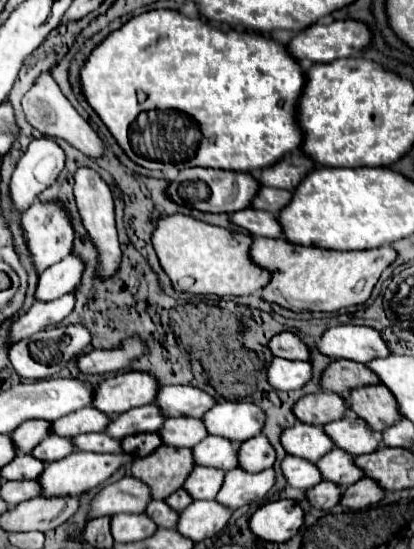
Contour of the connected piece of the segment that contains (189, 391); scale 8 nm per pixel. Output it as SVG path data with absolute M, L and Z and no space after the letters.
M161 386L155 402L163 408L163 412L171 416L193 416L203 418L207 410L211 410L217 400L195 386Z

